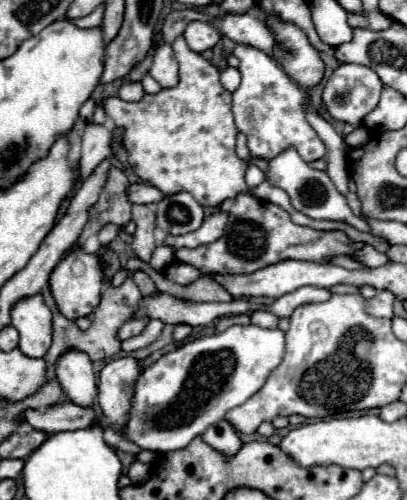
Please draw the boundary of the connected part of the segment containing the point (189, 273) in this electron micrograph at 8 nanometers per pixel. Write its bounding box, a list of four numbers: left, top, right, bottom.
[163,263,203,285]

